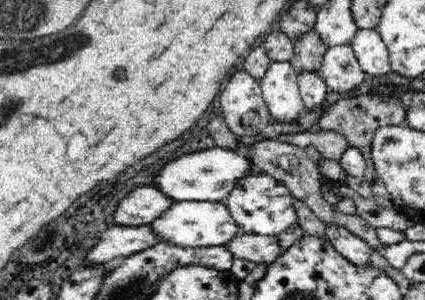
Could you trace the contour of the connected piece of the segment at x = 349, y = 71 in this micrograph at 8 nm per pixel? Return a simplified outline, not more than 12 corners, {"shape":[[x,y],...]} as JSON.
{"shape":[[349,44],[327,47],[318,74],[330,91],[364,83]]}

